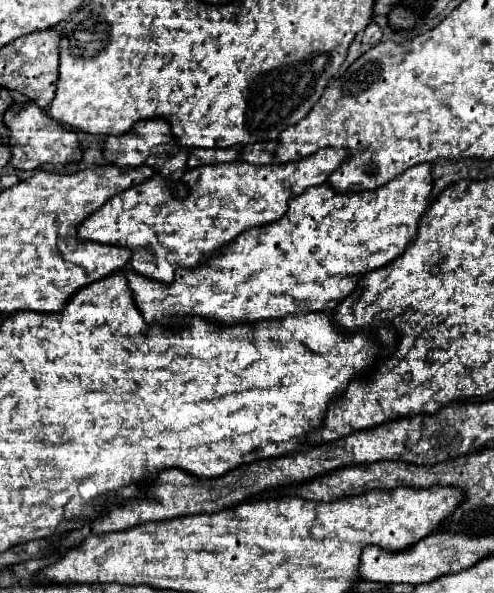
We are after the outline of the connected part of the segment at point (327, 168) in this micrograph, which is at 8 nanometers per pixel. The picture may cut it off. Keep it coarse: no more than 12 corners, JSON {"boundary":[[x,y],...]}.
{"boundary":[[347,159],[219,163],[109,199],[79,241],[171,283]]}

